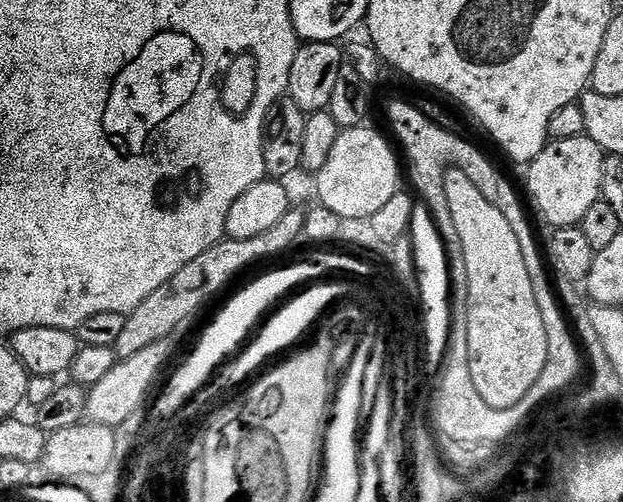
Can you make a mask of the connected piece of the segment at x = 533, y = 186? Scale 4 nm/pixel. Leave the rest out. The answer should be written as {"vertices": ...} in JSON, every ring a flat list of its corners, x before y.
{"vertices":[[585,135,560,141,548,140,541,155,526,166,527,193,536,211,556,230,578,226,589,207,602,198,604,160,603,149]]}

